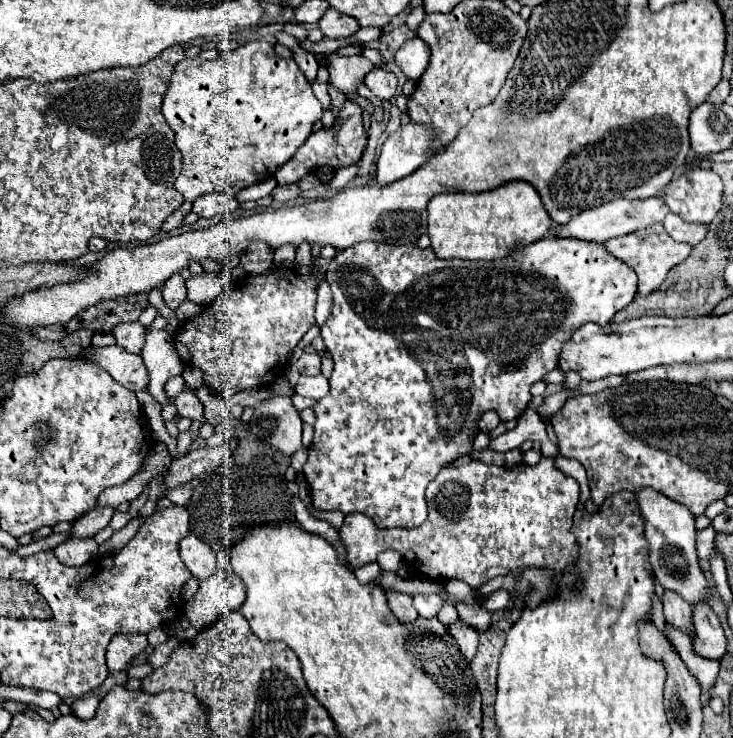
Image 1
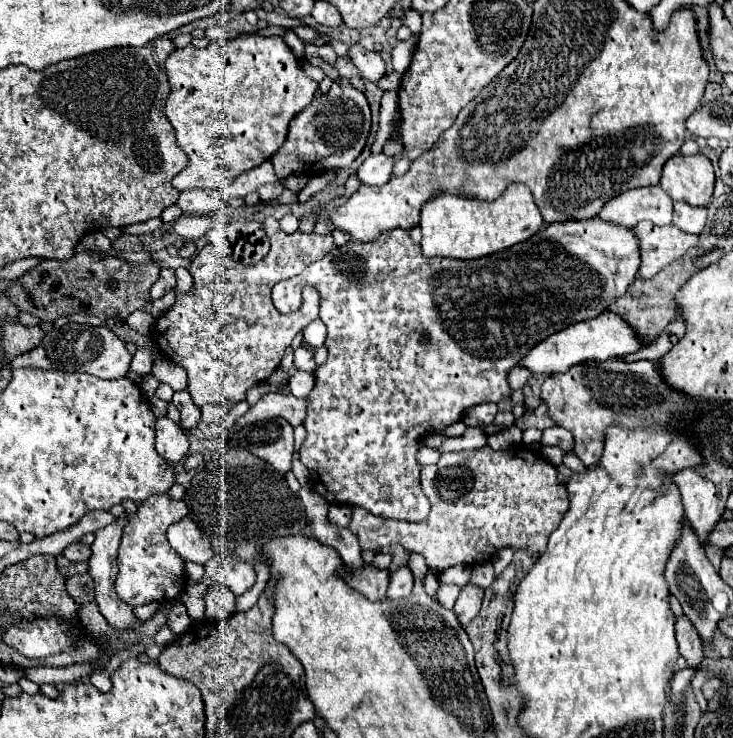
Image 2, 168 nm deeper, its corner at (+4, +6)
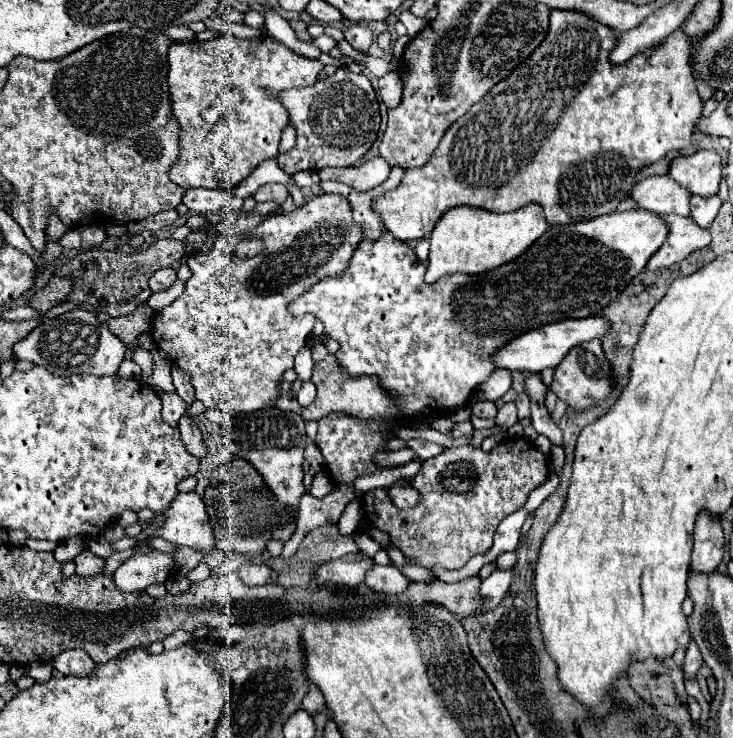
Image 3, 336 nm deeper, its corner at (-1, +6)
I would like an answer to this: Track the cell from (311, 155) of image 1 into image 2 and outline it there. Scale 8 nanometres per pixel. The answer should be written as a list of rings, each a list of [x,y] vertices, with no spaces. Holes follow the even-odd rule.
[[[345,78],[335,80],[327,94],[319,94],[315,102],[307,106],[307,110],[303,110],[301,114],[297,114],[295,120],[291,120],[285,144],[271,158],[275,174],[279,178],[287,178],[291,172],[313,176],[323,170],[339,170],[351,166],[351,162],[365,148],[369,126],[371,112],[365,94],[355,90]]]

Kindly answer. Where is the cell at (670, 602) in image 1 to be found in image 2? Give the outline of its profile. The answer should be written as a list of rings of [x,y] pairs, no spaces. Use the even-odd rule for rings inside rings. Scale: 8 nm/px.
[[[677,616],[675,622],[675,634],[677,634],[677,644],[679,644],[679,652],[681,656],[687,660],[687,666],[701,666],[703,660],[703,642],[699,638],[699,634],[695,632],[695,626],[691,626],[691,620],[683,616]]]

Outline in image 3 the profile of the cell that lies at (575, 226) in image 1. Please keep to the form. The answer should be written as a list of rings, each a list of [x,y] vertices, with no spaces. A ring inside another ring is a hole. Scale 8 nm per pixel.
[[[648,176],[640,180],[634,190],[632,198],[638,202],[640,208],[652,210],[656,214],[690,214],[690,192],[680,186],[676,180],[666,176]]]

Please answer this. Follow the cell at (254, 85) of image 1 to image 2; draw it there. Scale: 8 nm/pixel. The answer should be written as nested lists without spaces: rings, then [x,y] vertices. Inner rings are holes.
[[[241,34],[233,40],[211,42],[201,50],[195,46],[175,48],[165,60],[165,70],[171,86],[165,114],[175,128],[179,148],[189,158],[189,164],[171,182],[179,192],[193,188],[227,188],[239,174],[269,160],[283,146],[289,122],[313,102],[319,90],[319,84],[303,74],[303,66],[281,36]]]

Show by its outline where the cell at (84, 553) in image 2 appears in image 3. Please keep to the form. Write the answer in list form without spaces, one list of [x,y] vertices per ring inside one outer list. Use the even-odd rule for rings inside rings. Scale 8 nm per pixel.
[[[84,550],[82,554],[76,556],[74,564],[76,564],[76,574],[78,576],[96,576],[104,570],[106,560],[100,558],[100,556],[94,556],[90,550]]]

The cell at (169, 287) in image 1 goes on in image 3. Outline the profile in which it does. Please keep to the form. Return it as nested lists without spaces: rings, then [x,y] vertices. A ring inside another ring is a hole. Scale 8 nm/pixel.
[[[162,268],[162,270],[152,274],[152,278],[150,278],[150,290],[152,292],[166,290],[166,288],[172,286],[174,280],[176,280],[176,270],[174,268]]]

